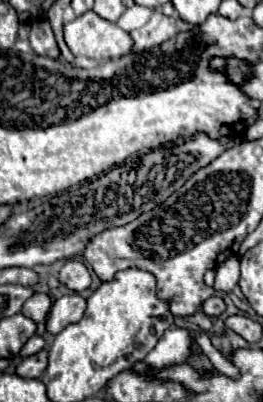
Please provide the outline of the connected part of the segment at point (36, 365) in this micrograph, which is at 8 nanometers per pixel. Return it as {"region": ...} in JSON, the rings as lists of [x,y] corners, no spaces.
{"region":[[[40,349],[40,353],[34,353],[32,357],[26,357],[22,361],[18,361],[16,365],[16,373],[20,377],[28,377],[28,379],[38,379],[44,375],[44,369],[48,367],[48,349]]]}

